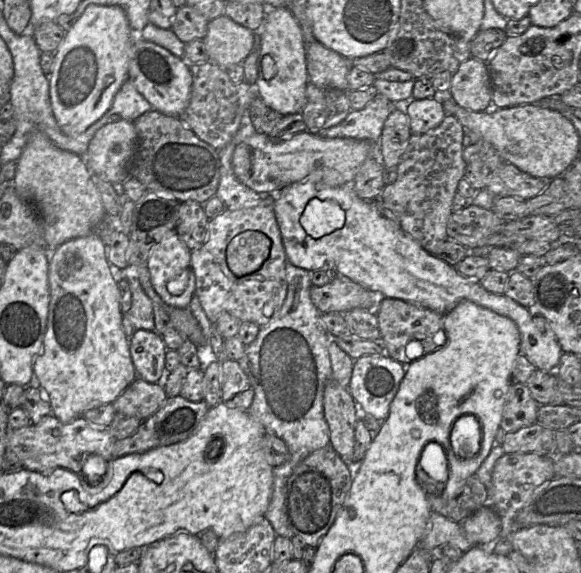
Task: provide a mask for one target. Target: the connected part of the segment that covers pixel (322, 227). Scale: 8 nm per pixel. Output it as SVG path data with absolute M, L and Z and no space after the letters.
M318 169L299 182L292 183L274 195L274 211L280 226L286 258L296 267L314 272L333 269L341 277L362 285L379 297L401 299L422 308L445 315L462 300L471 301L497 314L508 317L517 326L520 336L520 353L538 370L554 372L563 351L552 330L540 331L528 308L504 294L487 291L480 281L461 275L455 266L428 253L416 240L386 219L377 209L377 200L361 199L353 190L352 182L344 182L332 169Z

